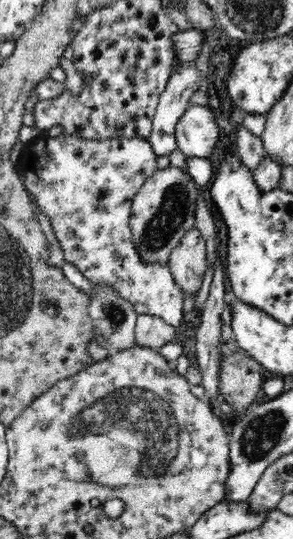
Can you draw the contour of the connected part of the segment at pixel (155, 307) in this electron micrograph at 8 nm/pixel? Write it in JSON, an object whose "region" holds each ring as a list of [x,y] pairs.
{"region":[[[43,131],[40,132],[40,134],[36,138],[32,139],[29,143],[25,143],[25,147],[23,148],[20,161],[16,169],[23,180],[23,186],[25,186],[25,189],[32,193],[32,196],[36,198],[36,204],[38,204],[40,210],[42,210],[44,214],[50,219],[56,238],[58,239],[58,242],[64,251],[65,259],[68,260],[68,262],[76,264],[78,270],[80,270],[80,272],[82,272],[82,274],[84,274],[84,276],[89,281],[107,282],[107,284],[111,284],[111,286],[117,290],[122,298],[132,304],[133,309],[138,314],[153,314],[154,316],[159,316],[160,318],[163,318],[168,324],[171,324],[177,328],[184,320],[185,312],[183,304],[184,296],[186,294],[182,290],[182,287],[179,286],[179,284],[176,284],[176,281],[173,279],[173,274],[169,269],[169,265],[150,265],[144,263],[144,261],[140,259],[140,255],[138,255],[138,251],[136,251],[136,247],[134,246],[132,240],[132,235],[130,234],[129,218],[131,216],[133,198],[140,190],[140,187],[146,182],[146,179],[152,175],[153,172],[157,171],[156,159],[156,155],[154,154],[154,151],[152,151],[152,147],[150,147],[150,143],[148,143],[147,139],[139,139],[138,137],[126,139],[120,137],[106,140],[92,140],[64,134],[52,137],[48,135],[47,131]]]}

